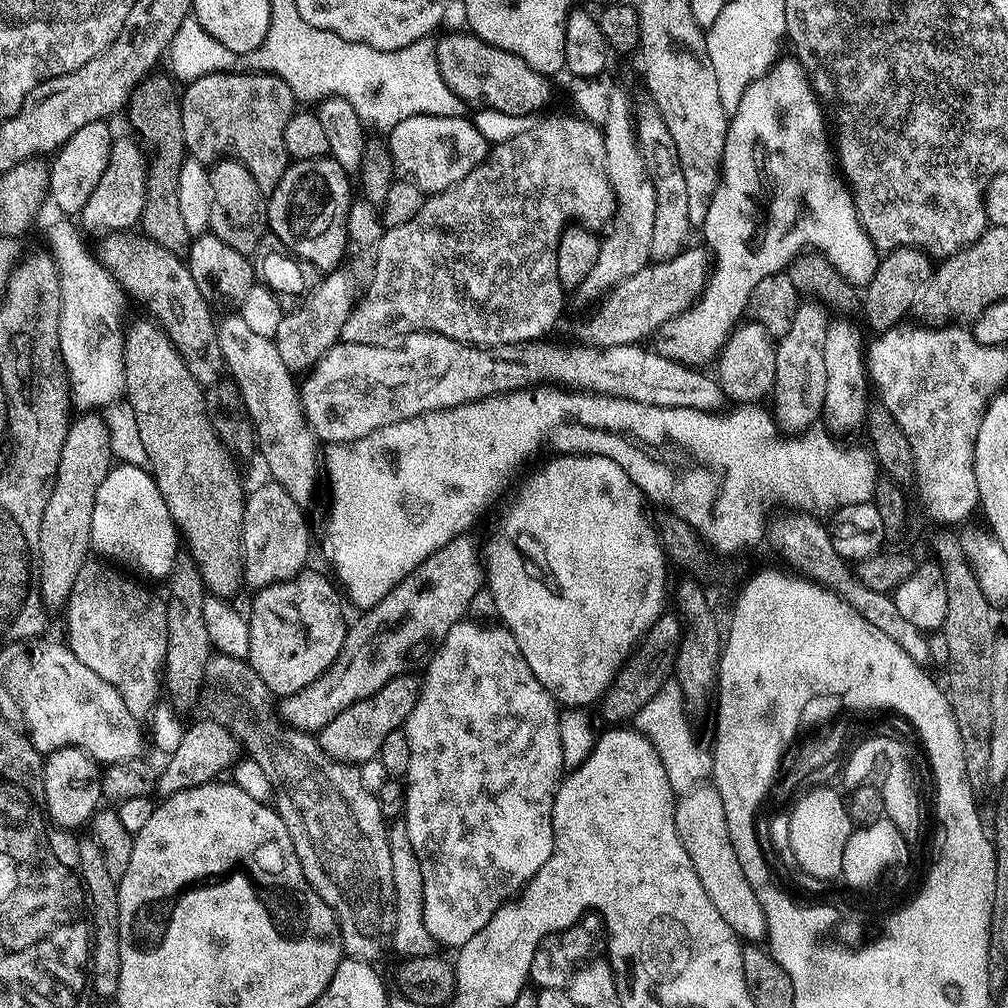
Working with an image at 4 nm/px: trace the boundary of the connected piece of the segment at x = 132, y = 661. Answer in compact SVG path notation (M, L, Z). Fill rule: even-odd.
M89 559L78 570L78 578L74 578L74 586L66 601L68 608L68 640L66 647L82 662L82 666L90 666L98 678L106 678L118 694L122 694L122 702L126 702L126 710L138 718L144 718L157 705L156 695L162 692L162 669L166 650L168 649L168 619L166 618L167 603L159 600L152 592L147 592L140 584L131 580L131 575L123 576L115 572L107 563L99 559Z

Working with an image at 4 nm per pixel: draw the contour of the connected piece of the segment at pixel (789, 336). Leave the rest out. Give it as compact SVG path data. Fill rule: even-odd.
M806 300L801 303L795 312L790 330L776 344L776 372L774 387L770 393L771 400L774 400L772 412L778 424L784 428L788 426L790 430L811 427L823 413L826 394L826 362L823 361L823 347L830 314L827 314L827 307L823 303L814 302Z

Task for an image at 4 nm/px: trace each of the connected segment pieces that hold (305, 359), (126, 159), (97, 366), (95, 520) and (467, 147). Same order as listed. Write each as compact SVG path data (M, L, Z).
M341 266L327 273L303 297L302 303L304 305L301 308L283 313L274 339L278 346L278 354L282 354L282 362L286 362L286 366L293 374L303 373L311 368L334 345L341 343L342 326L346 326L346 318L350 318L358 299L356 280L346 269L347 267Z
M117 135L112 142L110 158L102 178L98 178L98 186L94 186L94 194L82 206L78 214L78 224L85 233L88 232L120 232L123 228L136 228L144 209L146 194L146 178L144 169L146 156L139 143L131 135Z
M52 212L52 216L48 216L44 224L48 224L48 228L43 235L47 236L52 232L51 236L46 238L47 243L56 240L56 248L50 255L53 260L60 256L56 263L62 286L62 314L58 338L64 369L68 372L66 392L70 397L71 407L77 413L103 410L109 402L124 396L125 291L112 284L104 292L108 272L104 269L103 262L84 245L85 237L71 219L60 220L60 216Z
M128 463L111 467L96 494L92 512L91 549L95 553L97 551L99 557L128 566L133 573L164 580L172 572L180 554L178 538L177 526L151 473Z
M411 116L392 127L386 141L393 156L395 175L409 180L425 194L453 188L466 174L484 163L490 153L488 139L464 116Z

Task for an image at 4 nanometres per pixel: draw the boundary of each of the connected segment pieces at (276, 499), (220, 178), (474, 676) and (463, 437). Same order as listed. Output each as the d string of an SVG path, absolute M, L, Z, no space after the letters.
M267 482L252 491L245 499L243 514L244 583L250 588L254 582L265 582L267 587L283 585L294 580L290 574L290 550L300 550L300 534L313 537L313 529L301 513L301 507L282 487Z
M225 158L215 161L210 168L210 222L211 235L222 238L226 246L234 246L234 250L245 254L255 253L261 247L260 240L266 236L268 228L268 202L258 190L258 182L254 182L254 174L238 160Z
M465 618L453 626L440 642L440 647L432 653L427 661L428 673L422 676L420 701L410 710L408 721L404 723L403 732L410 744L410 764L406 775L406 791L404 794L404 824L410 834L410 846L416 849L418 866L424 864L422 872L422 890L424 891L424 916L440 916L440 920L448 920L448 916L464 916L464 920L472 920L476 916L476 924L472 928L480 928L494 913L501 911L506 902L513 899L512 890L523 892L524 888L546 866L550 854L554 850L554 826L552 811L556 791L560 789L560 781L566 775L562 758L562 738L560 737L560 712L551 694L534 678L530 666L526 666L526 658L522 658L522 650L518 650L518 642L512 633L503 626L483 628L480 624L471 624Z
M544 386L523 388L516 392L505 392L504 395L482 397L470 401L457 408L440 410L420 410L414 418L406 418L402 422L394 422L390 426L382 426L382 430L374 430L374 434L366 434L366 438L351 440L349 444L329 444L322 452L322 468L330 478L332 486L332 505L328 508L328 521L324 524L324 556L332 567L331 575L338 581L347 603L353 604L356 610L373 608L386 594L390 594L408 574L421 567L428 556L433 555L440 547L446 546L456 536L463 536L468 527L475 522L488 504L488 499L499 490L508 475L523 460L531 458L535 452L543 453L546 449L544 440Z

